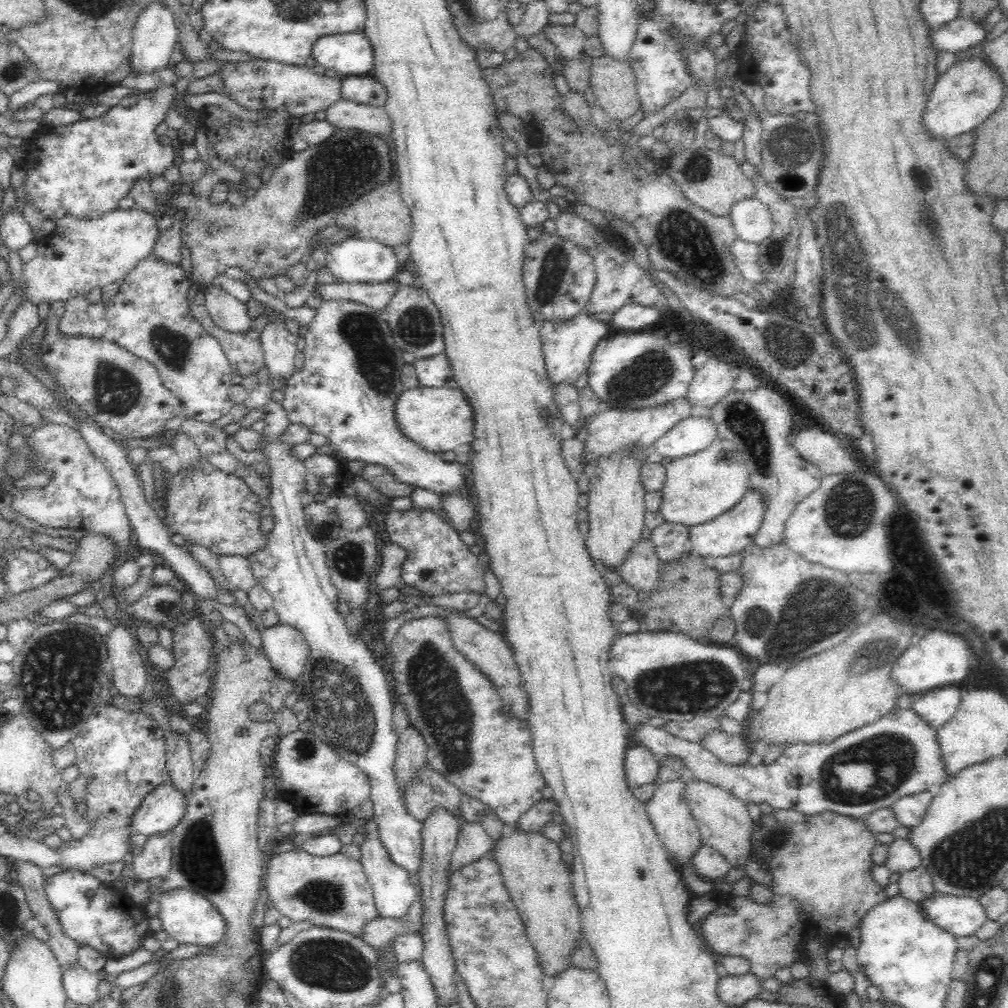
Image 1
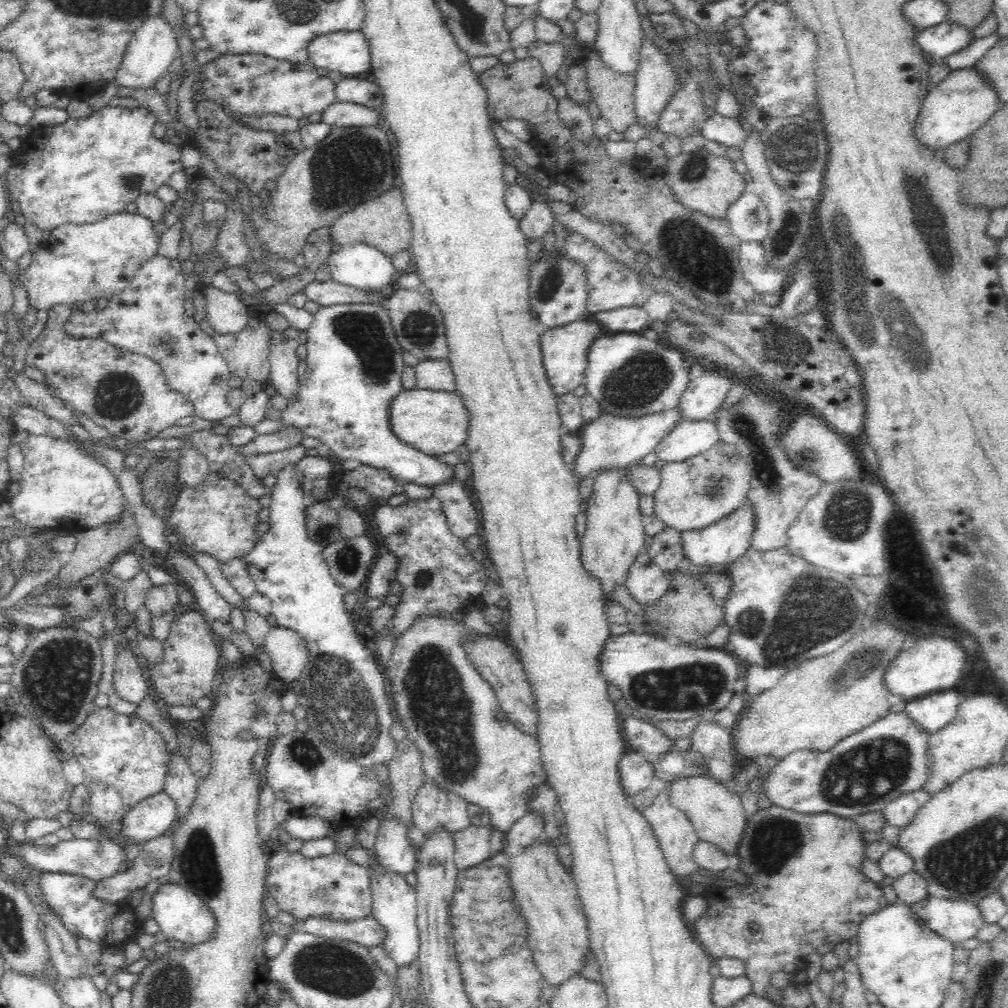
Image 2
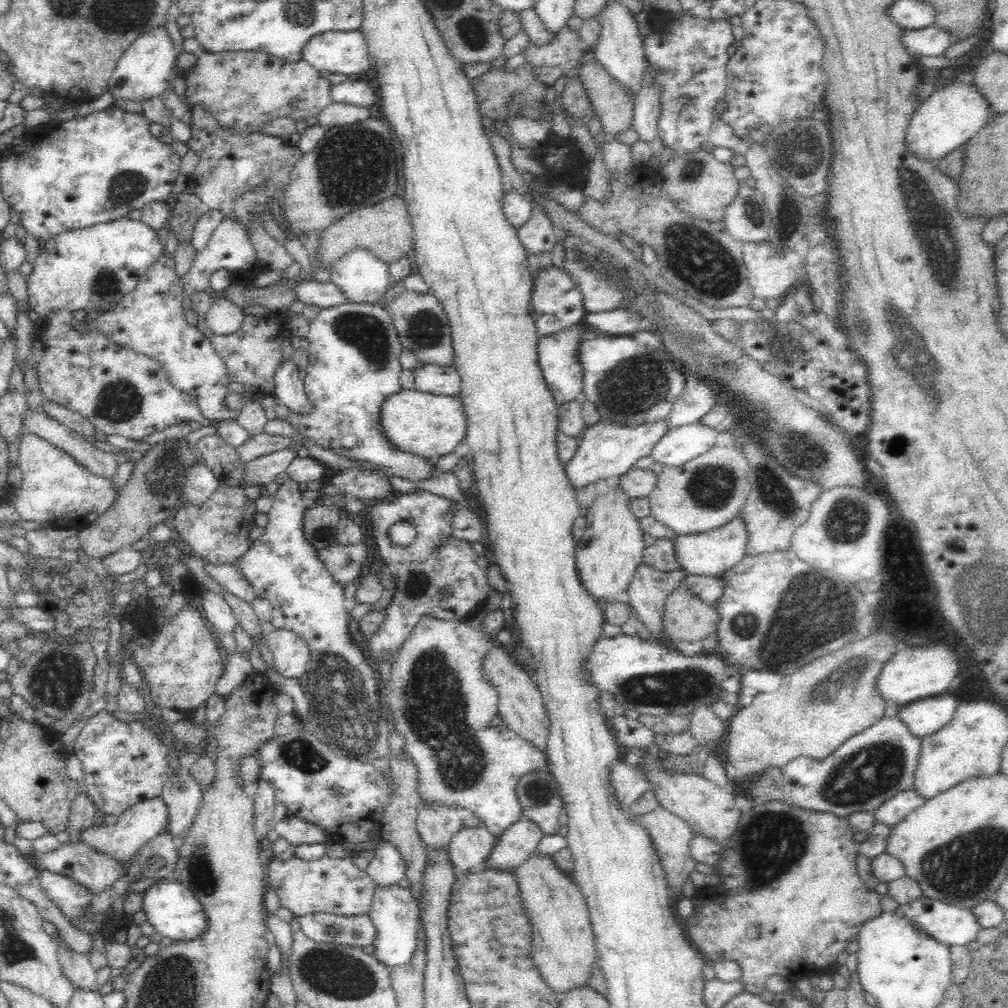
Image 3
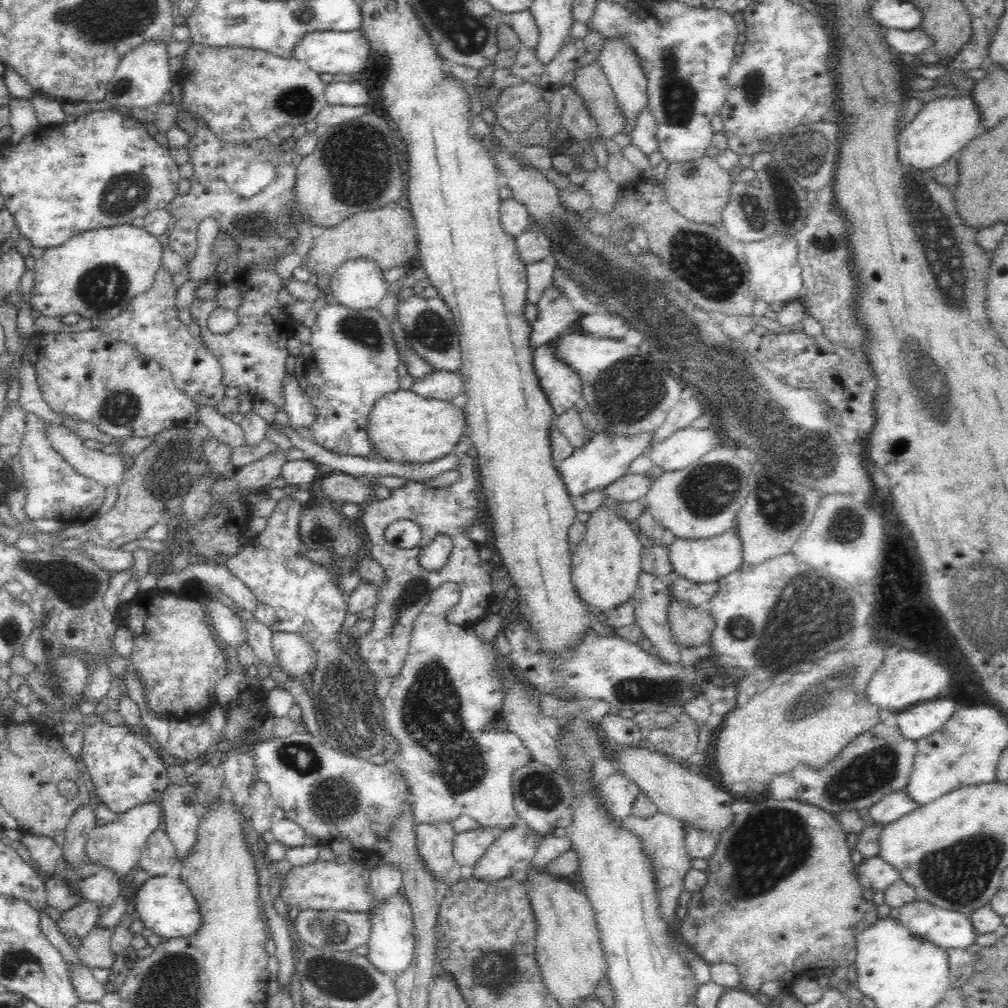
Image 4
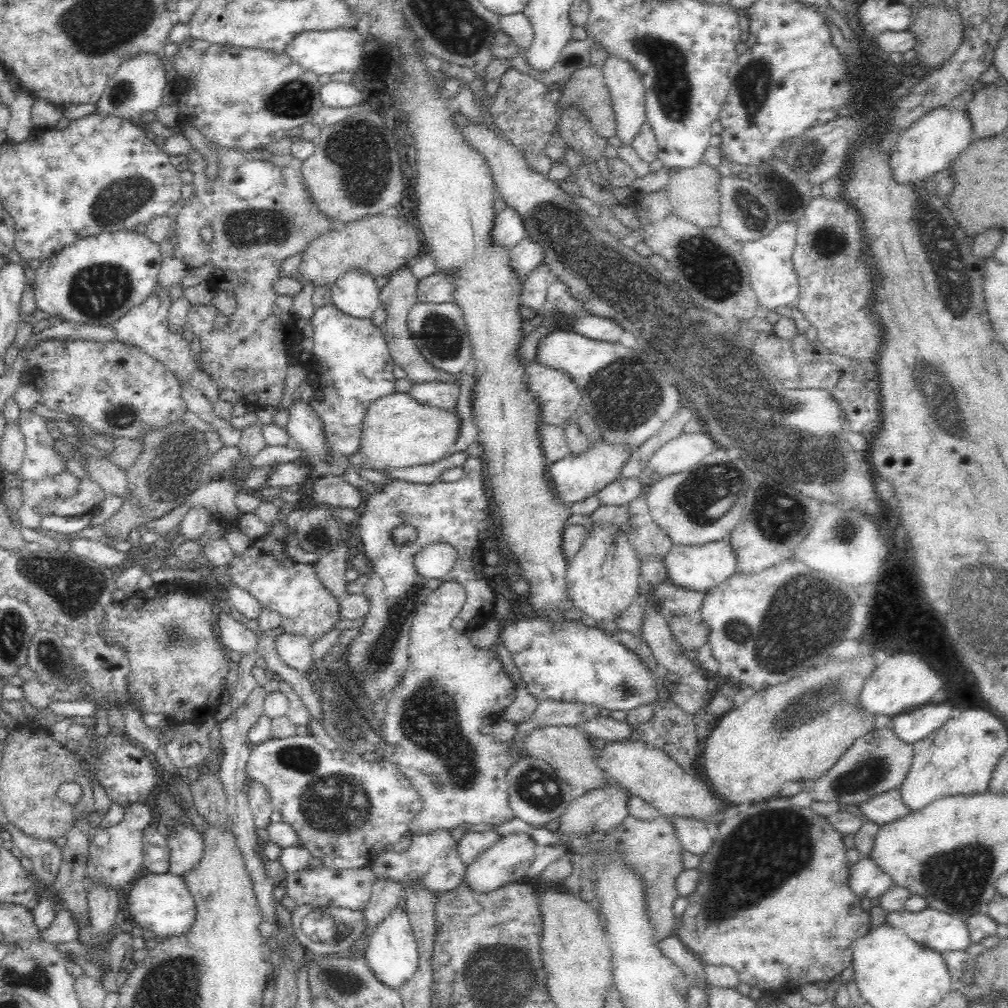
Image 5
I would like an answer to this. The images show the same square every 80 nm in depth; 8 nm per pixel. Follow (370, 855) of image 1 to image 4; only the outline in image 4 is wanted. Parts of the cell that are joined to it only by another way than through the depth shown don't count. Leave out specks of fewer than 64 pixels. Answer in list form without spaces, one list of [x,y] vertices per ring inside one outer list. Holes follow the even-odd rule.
[[[392,896],[386,904],[382,904],[376,914],[371,916],[371,934],[367,942],[368,947],[368,960],[376,969],[382,971],[382,973],[388,973],[392,978],[401,972],[404,972],[414,958],[415,953],[415,939],[413,936],[413,921],[412,910],[408,900],[405,896]]]

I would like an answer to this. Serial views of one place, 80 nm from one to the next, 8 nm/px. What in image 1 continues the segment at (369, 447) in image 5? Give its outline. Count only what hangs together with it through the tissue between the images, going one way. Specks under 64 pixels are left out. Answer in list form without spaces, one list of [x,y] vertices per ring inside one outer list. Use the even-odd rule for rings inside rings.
[[[458,388],[404,389],[395,405],[398,429],[418,447],[427,452],[442,454],[460,451],[473,440],[473,409]]]

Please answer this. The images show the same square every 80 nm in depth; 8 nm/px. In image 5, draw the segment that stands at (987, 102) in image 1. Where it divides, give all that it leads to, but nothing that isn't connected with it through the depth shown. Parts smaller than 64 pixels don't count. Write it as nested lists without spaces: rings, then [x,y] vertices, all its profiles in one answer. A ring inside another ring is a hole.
[[[938,107],[927,112],[907,131],[902,132],[891,148],[888,165],[894,181],[902,185],[913,185],[936,176],[942,169],[950,166],[961,152],[972,143],[972,127],[966,111],[955,107]]]

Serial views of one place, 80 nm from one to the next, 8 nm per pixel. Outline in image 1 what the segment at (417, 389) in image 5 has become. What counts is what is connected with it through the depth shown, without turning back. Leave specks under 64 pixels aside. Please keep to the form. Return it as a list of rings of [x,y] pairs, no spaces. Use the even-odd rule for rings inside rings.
[[[446,353],[416,359],[413,364],[422,388],[458,388]]]

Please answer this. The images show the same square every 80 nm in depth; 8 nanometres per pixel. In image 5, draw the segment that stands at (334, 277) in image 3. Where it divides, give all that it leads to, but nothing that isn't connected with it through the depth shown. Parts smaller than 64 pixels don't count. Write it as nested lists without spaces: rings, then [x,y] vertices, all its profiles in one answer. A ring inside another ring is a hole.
[[[356,269],[345,272],[331,286],[331,302],[345,315],[371,319],[375,310],[380,307],[379,291],[374,277]]]

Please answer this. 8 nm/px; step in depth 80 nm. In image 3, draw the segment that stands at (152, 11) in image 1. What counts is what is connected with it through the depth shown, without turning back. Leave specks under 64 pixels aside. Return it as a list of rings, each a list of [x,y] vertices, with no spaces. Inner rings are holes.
[[[154,27],[148,34],[138,36],[138,40],[132,44],[128,51],[118,60],[116,68],[109,80],[108,92],[116,102],[118,100],[132,100],[139,102],[153,99],[168,88],[173,77],[172,68],[176,50],[164,27]]]

